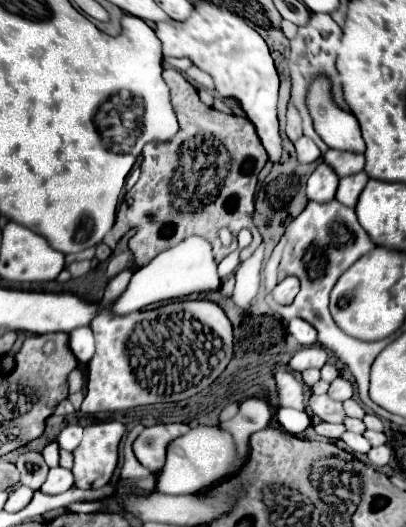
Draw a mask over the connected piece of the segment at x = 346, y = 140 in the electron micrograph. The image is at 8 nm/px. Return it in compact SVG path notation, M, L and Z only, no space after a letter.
M318 77L308 95L308 109L314 119L314 129L320 139L330 149L364 153L364 139L360 135L360 125L352 113L338 109L332 101L330 81L326 77Z

